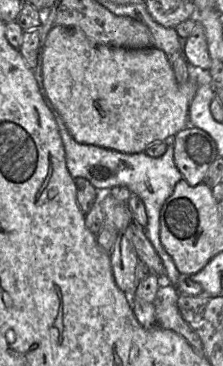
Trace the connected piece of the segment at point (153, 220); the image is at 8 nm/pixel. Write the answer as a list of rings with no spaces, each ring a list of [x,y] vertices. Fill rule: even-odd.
[[[42,81],[38,87],[45,104],[53,114],[57,123],[64,145],[66,167],[70,175],[74,179],[79,177],[85,178],[100,193],[109,193],[109,190],[113,187],[124,186],[127,187],[131,193],[139,196],[144,204],[148,219],[148,223],[145,227],[145,234],[164,265],[164,282],[176,286],[179,280],[180,272],[176,268],[172,257],[162,246],[159,235],[161,208],[167,198],[172,194],[177,182],[183,178],[174,163],[173,144],[168,143],[167,150],[161,157],[153,158],[146,155],[145,152],[127,154],[95,145],[78,143],[70,135],[62,117],[49,100]]]

